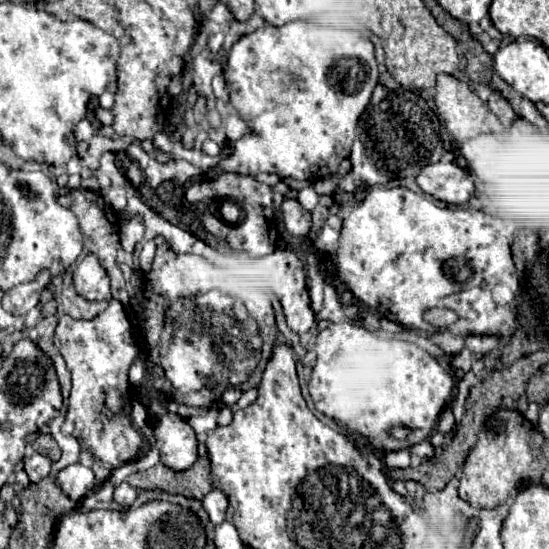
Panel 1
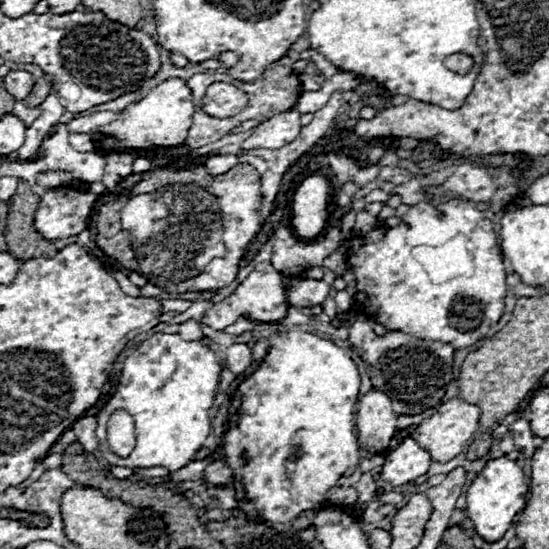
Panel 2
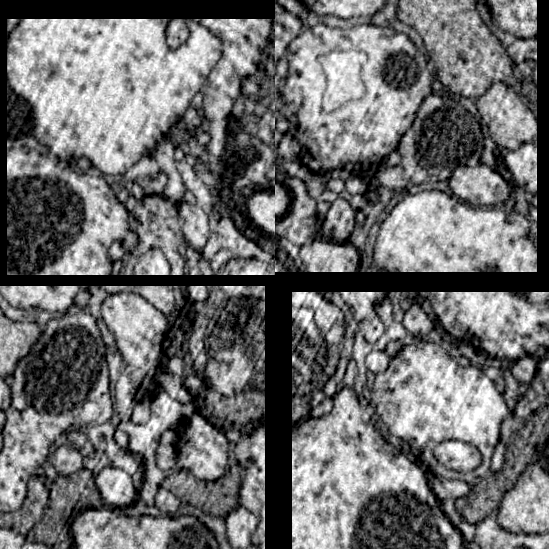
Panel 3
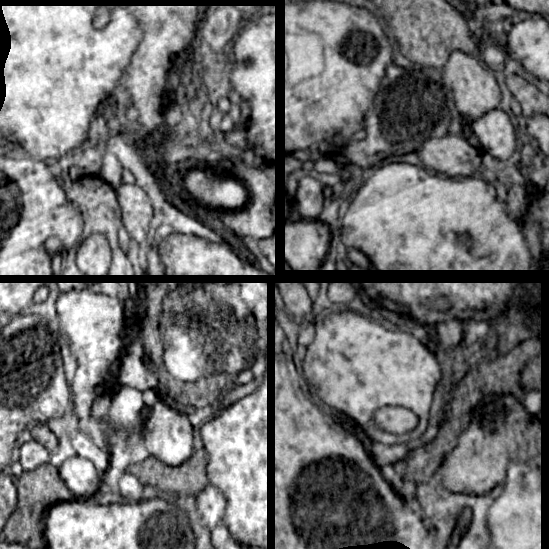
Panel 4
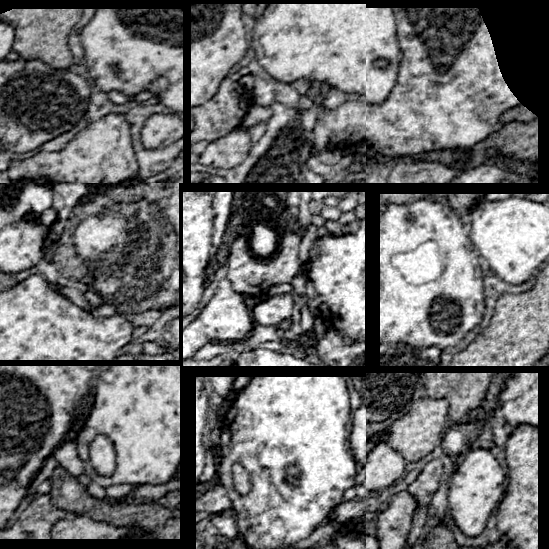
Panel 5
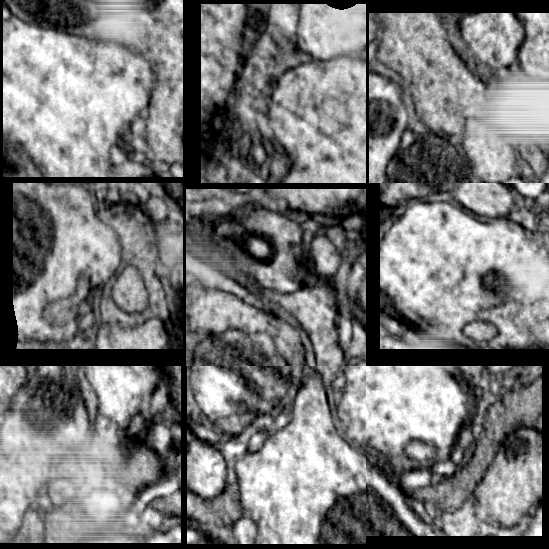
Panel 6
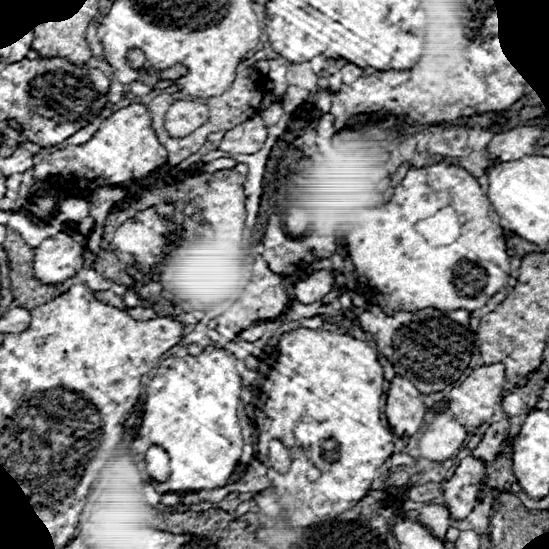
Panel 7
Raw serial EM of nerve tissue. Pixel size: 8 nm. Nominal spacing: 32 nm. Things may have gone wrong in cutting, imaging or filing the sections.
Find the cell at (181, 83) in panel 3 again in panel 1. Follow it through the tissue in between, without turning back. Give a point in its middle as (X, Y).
(33, 75)

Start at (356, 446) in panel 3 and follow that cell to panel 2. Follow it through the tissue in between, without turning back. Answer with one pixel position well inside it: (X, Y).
(39, 348)

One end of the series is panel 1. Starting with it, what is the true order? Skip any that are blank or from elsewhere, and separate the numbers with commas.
1, 6, 7, 5, 4, 2, 3

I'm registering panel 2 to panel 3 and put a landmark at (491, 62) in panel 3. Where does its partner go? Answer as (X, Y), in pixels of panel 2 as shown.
(497, 398)

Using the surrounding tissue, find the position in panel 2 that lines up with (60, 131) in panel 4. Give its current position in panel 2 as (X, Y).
(338, 44)

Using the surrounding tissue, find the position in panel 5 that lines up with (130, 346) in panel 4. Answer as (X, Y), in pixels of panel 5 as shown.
(91, 183)

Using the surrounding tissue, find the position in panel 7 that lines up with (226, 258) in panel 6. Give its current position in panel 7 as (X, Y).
(275, 195)

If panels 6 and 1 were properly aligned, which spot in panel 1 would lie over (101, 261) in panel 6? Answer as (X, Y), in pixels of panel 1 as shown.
(62, 248)

